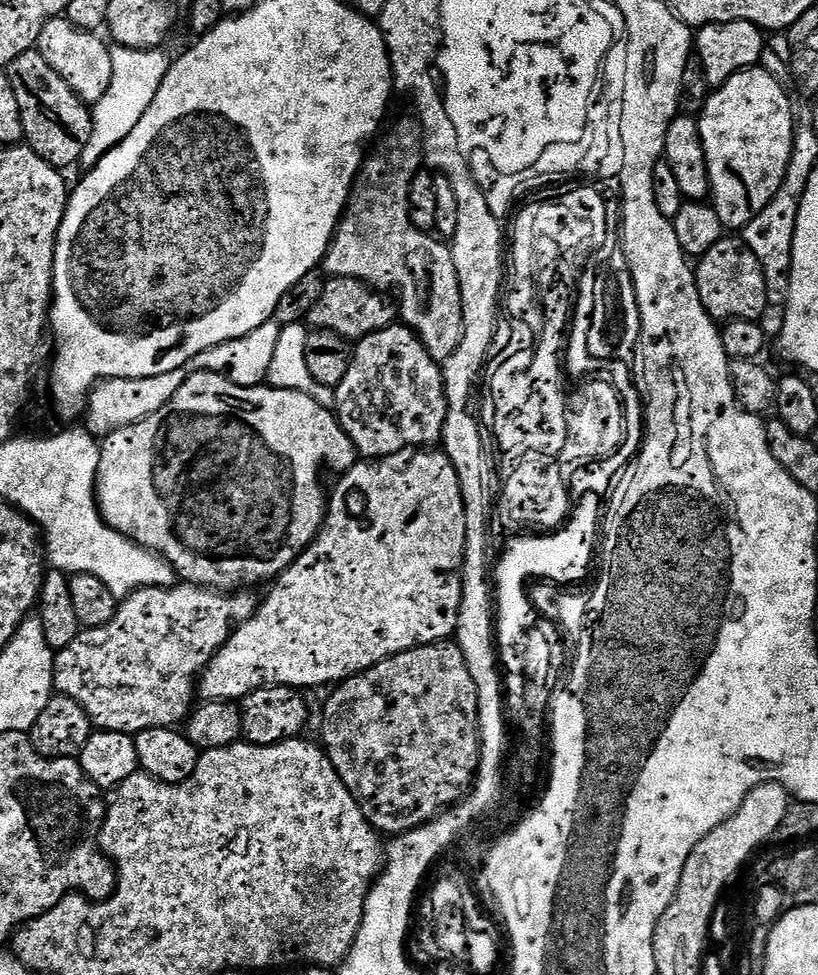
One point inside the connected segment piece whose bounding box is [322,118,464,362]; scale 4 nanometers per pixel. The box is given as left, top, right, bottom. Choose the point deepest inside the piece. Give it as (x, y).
(375, 242)

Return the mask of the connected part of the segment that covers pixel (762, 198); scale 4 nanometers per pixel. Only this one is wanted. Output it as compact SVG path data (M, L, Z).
M764 66L744 68L709 95L698 113L698 123L712 187L710 203L716 209L718 218L722 218L725 229L742 230L758 213L766 210L770 198L778 194L778 186L782 186L786 178L798 123L798 117L792 113L792 100L780 85L779 78L767 72Z

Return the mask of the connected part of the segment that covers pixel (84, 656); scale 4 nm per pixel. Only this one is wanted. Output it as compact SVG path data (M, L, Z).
M187 582L177 583L170 588L139 588L137 592L131 592L128 597L119 601L114 618L106 622L104 626L97 628L86 628L79 632L70 642L70 646L59 649L56 652L56 665L54 666L54 688L59 695L74 698L86 710L86 714L92 719L93 725L97 729L106 732L127 732L135 734L142 730L151 728L170 728L180 726L187 721L193 707L194 697L198 692L198 681L202 673L207 669L208 664L214 658L217 650L228 641L234 629L244 624L256 613L258 607L258 596L252 590L217 590L214 588L201 588L198 584L189 584Z

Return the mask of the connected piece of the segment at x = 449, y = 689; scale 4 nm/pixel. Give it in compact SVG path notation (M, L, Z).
M451 639L440 640L437 644L420 644L416 648L394 654L364 672L337 683L331 692L332 697L324 704L324 725L320 728L324 735L322 747L328 753L334 770L347 786L348 793L356 799L362 814L372 823L377 833L399 834L420 828L428 821L435 820L445 810L459 805L469 795L476 782L476 773L480 771L480 699L478 686L474 686L474 678L470 678L470 666L462 650Z

